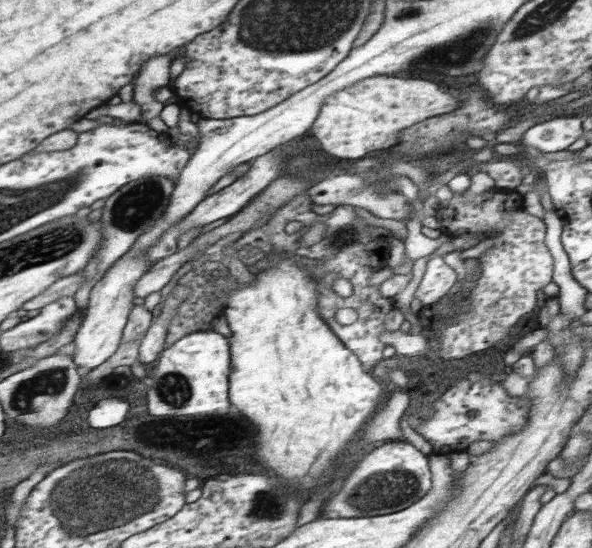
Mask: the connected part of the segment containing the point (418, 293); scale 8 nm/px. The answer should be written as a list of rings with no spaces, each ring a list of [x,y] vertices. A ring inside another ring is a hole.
[[[431,255],[425,266],[425,272],[414,293],[414,298],[422,306],[436,303],[441,297],[450,293],[451,288],[459,281],[455,270],[447,265],[442,256]]]

